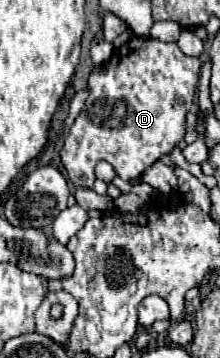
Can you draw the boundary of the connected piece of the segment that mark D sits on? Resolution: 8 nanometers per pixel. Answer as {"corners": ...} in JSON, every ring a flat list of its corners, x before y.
{"corners":[[132,37,128,43,118,47,100,71,92,71,88,79,88,99,80,115,76,117,70,133,60,151,62,165,70,181,78,187,92,187,94,167,98,161,108,161,116,175,124,181,136,181,140,175,156,163,162,155,170,153,186,133,186,115,192,107,196,85,200,75,200,59,186,57,176,43,164,43,150,37]]}

